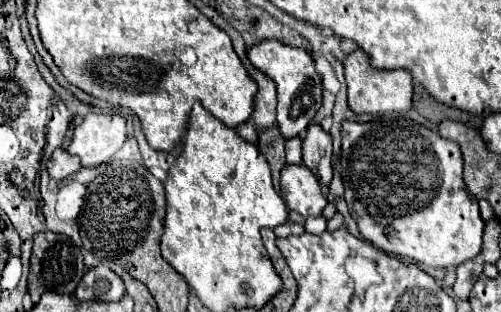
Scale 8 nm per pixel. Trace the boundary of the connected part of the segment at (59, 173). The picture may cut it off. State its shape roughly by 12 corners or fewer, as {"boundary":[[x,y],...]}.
{"boundary":[[56,148],[48,174],[62,180],[82,168],[76,156]]}

